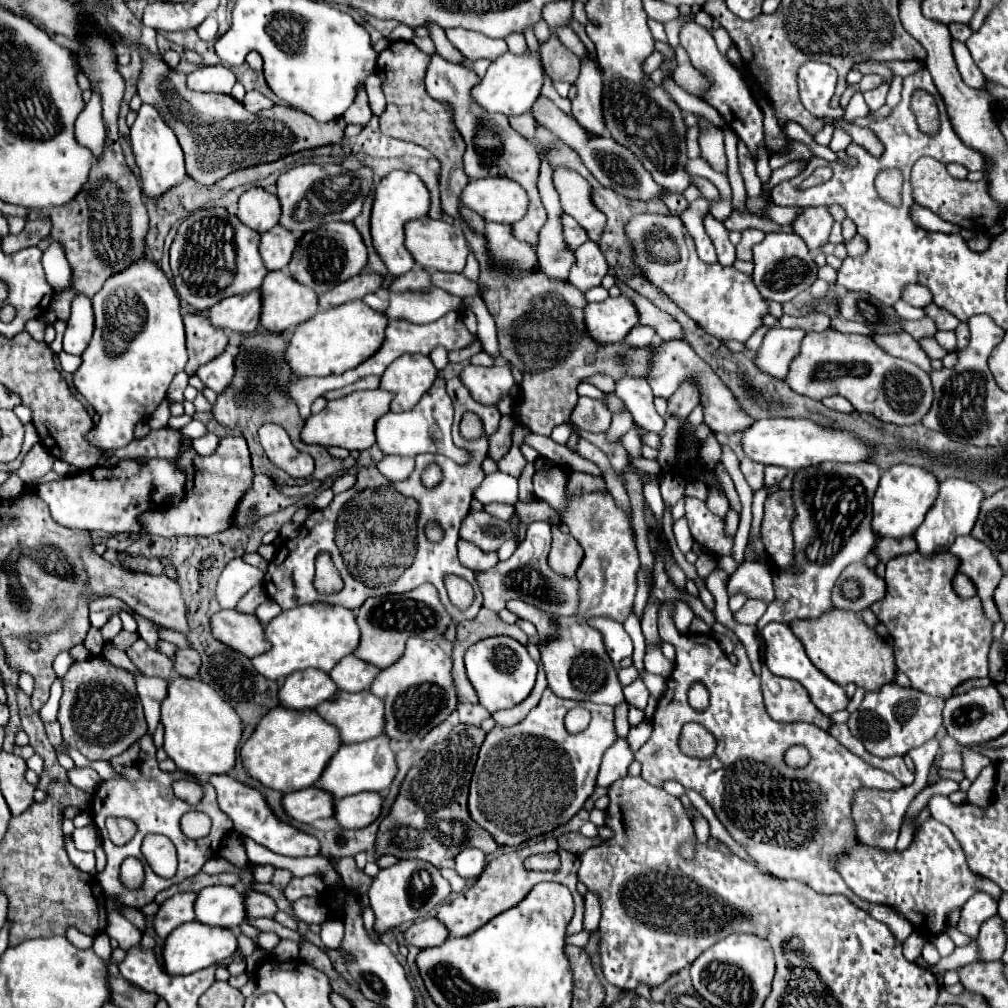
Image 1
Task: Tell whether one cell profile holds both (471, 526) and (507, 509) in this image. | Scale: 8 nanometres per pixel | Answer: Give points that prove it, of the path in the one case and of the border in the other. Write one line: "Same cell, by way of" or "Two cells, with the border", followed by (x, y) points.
Two cells, with the border (483, 509), (485, 512), (488, 512), (489, 514), (492, 514), (493, 516), (500, 518), (501, 520), (509, 521)

